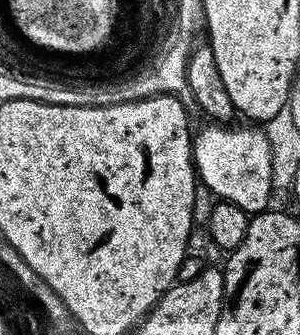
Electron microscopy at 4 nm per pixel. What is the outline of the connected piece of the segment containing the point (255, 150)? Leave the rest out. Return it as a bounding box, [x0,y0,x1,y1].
[192,124,272,216]

